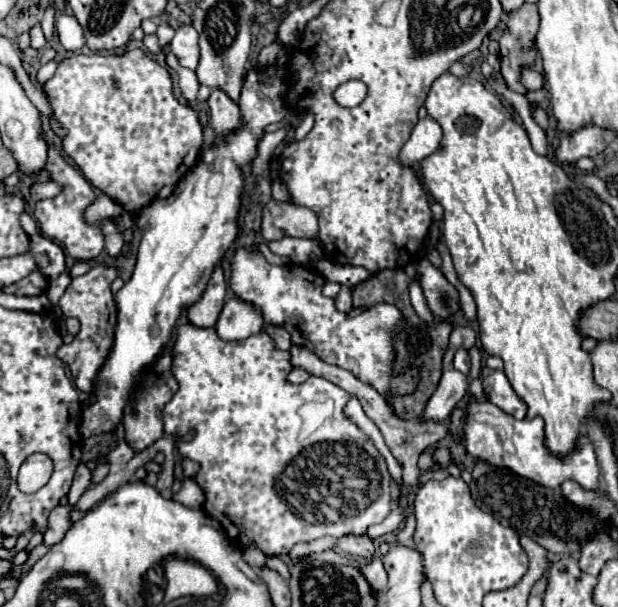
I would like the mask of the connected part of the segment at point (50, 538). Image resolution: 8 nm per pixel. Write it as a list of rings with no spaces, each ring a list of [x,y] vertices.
[[[58,504],[58,506],[50,512],[48,530],[46,530],[44,540],[42,540],[44,546],[50,548],[52,544],[58,544],[58,542],[64,538],[64,532],[68,532],[68,528],[72,526],[72,520],[70,520],[70,512],[72,512],[72,510],[74,510],[72,506],[64,508],[64,506]]]

